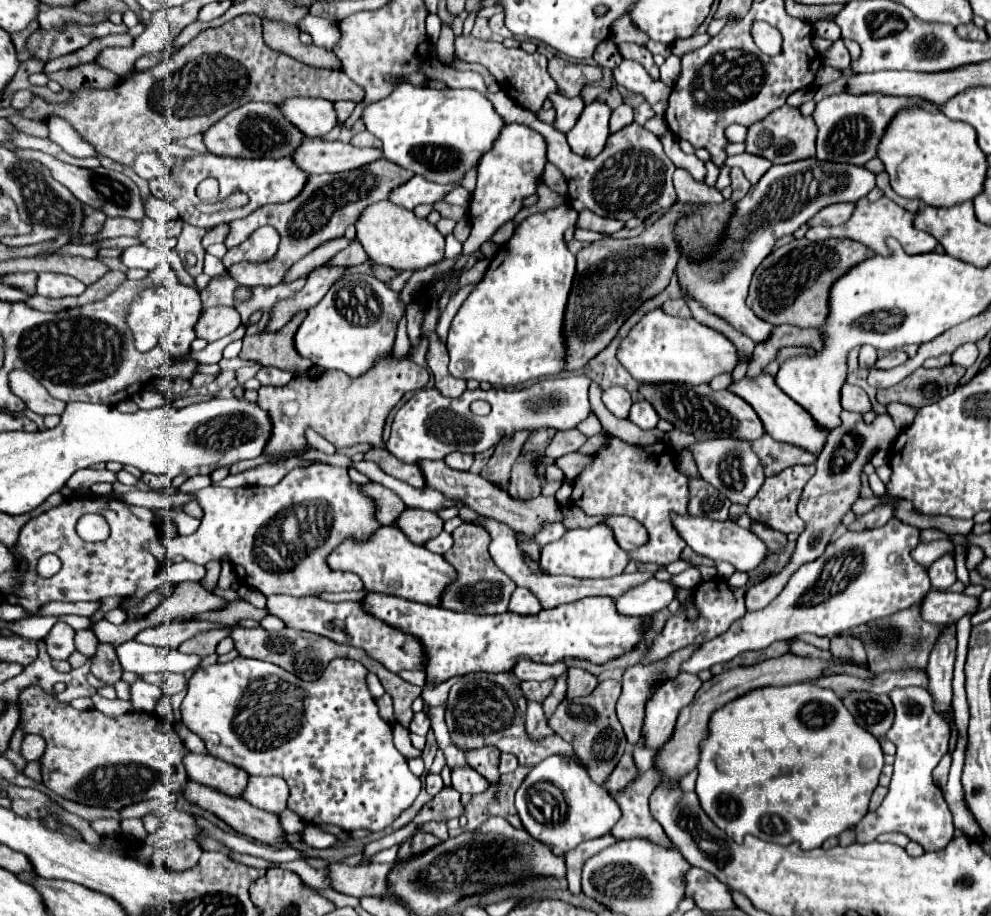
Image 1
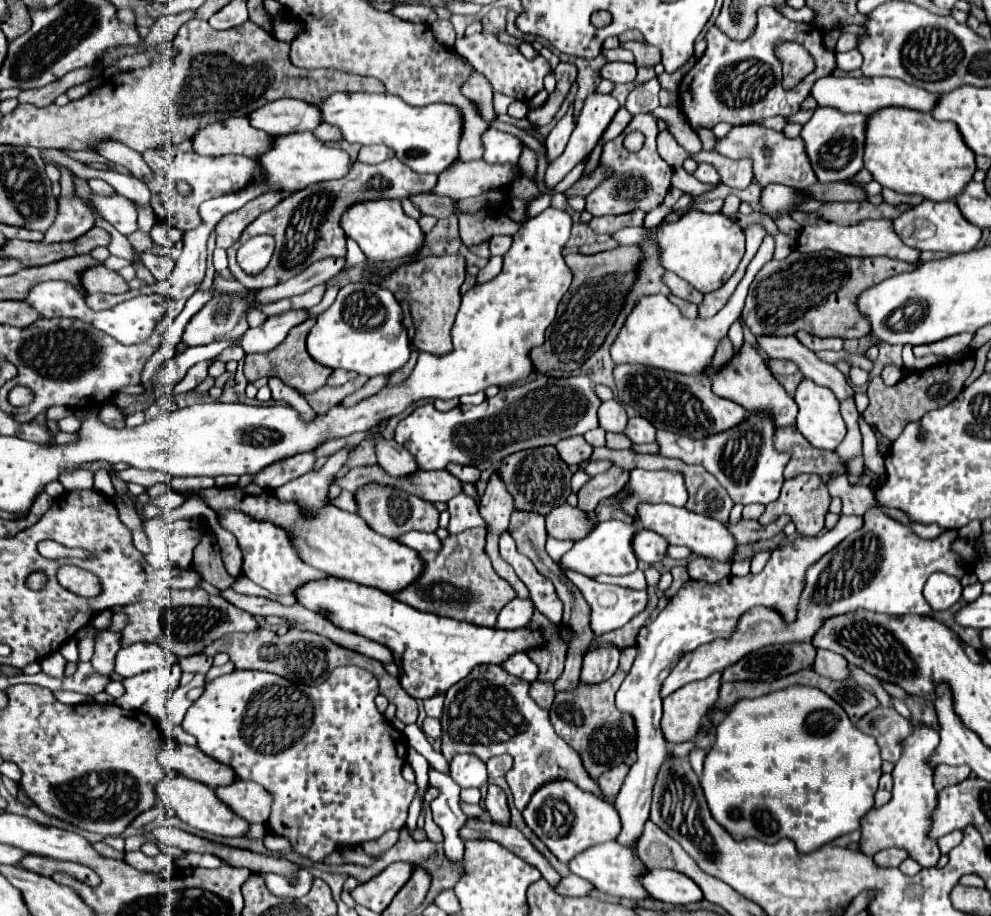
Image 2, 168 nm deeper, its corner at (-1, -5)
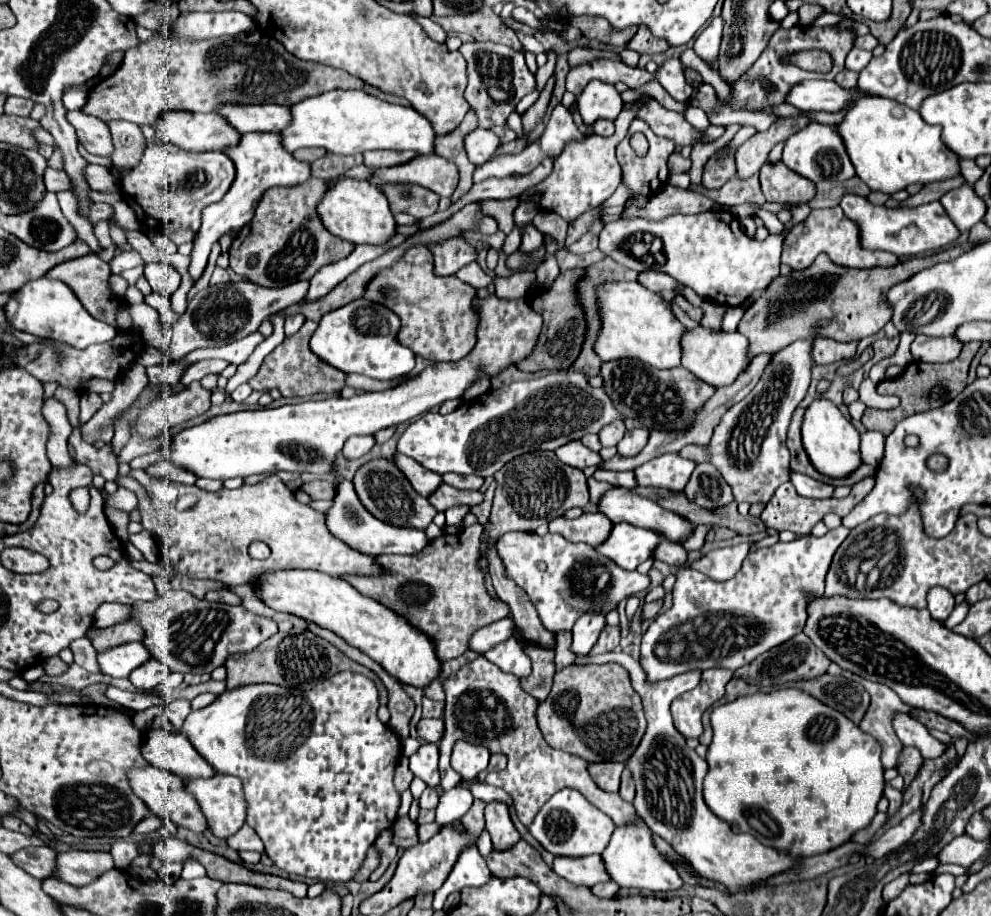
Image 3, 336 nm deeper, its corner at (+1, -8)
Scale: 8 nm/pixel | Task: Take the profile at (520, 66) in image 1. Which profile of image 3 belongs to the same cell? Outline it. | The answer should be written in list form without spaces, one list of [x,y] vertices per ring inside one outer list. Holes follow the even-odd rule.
[[[463,43],[459,53],[467,61],[467,79],[469,85],[465,89],[465,99],[469,101],[471,111],[477,115],[481,129],[491,129],[497,125],[505,125],[507,117],[515,111],[517,103],[535,89],[535,77],[525,65],[525,57],[521,51],[513,51],[507,45],[499,43]]]

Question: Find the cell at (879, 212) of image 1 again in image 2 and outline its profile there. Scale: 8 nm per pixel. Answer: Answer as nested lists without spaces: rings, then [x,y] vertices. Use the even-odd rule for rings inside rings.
[[[863,220],[855,226],[839,226],[833,222],[821,222],[817,226],[805,226],[797,240],[799,252],[819,252],[819,250],[835,250],[847,256],[887,256],[897,258],[909,264],[917,264],[921,260],[921,252],[909,248],[893,230],[893,220]]]

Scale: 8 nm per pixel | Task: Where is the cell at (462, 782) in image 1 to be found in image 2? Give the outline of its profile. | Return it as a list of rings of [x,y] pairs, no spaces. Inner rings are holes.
[[[455,756],[449,766],[451,778],[459,784],[459,788],[481,788],[487,782],[485,764],[477,756]]]

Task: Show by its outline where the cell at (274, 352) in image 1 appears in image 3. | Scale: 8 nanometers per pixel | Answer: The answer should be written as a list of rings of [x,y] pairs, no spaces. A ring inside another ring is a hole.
[[[305,321],[303,327],[293,337],[285,337],[285,341],[273,353],[269,353],[265,357],[257,375],[253,379],[249,379],[249,385],[261,393],[277,387],[283,397],[309,397],[315,393],[339,393],[345,387],[347,375],[343,371],[323,363],[323,359],[319,359],[309,349],[309,339],[315,333],[315,327],[317,327],[315,321]]]

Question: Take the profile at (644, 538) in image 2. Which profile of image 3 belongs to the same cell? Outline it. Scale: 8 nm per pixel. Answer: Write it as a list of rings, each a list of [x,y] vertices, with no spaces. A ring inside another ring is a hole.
[[[663,539],[663,541],[659,543],[659,547],[655,549],[653,557],[655,557],[655,559],[661,559],[661,561],[665,561],[665,563],[669,563],[669,565],[675,565],[675,567],[687,563],[685,547],[683,547],[683,545],[677,545],[677,543],[671,543],[669,539]]]

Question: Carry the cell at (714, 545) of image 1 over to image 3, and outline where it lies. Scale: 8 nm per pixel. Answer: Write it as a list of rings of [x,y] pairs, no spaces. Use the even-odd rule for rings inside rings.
[[[613,487],[613,489],[605,491],[605,493],[601,495],[599,503],[597,503],[597,509],[599,509],[599,513],[603,513],[611,523],[623,523],[623,521],[625,521],[625,523],[631,523],[631,525],[635,525],[635,527],[653,529],[653,531],[663,533],[663,535],[665,535],[667,539],[671,539],[671,541],[685,539],[685,537],[689,537],[689,535],[693,533],[693,525],[691,525],[687,519],[683,519],[683,517],[679,517],[679,515],[675,515],[675,513],[671,513],[671,511],[659,507],[653,499],[641,497],[641,495],[637,495],[637,493],[633,493],[631,489],[625,489],[625,487]]]

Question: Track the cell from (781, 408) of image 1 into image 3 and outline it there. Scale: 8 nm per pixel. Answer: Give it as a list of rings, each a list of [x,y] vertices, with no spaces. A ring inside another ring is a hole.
[[[697,325],[695,329],[689,329],[683,333],[683,359],[681,365],[689,369],[695,377],[701,381],[713,385],[713,387],[725,387],[725,383],[731,383],[737,379],[737,375],[749,365],[747,357],[747,339],[741,333],[725,333],[725,331],[713,331],[703,325]]]

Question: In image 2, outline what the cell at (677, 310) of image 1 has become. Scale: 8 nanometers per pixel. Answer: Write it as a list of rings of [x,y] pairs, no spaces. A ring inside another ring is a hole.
[[[673,294],[669,296],[669,300],[681,310],[681,314],[683,314],[685,318],[695,318],[695,316],[697,316],[697,306],[695,306],[695,304],[689,304],[689,302],[685,302],[685,300],[673,296]]]

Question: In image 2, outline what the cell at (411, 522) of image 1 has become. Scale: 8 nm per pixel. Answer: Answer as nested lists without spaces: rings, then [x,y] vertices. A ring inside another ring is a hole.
[[[367,484],[365,488],[357,490],[355,494],[357,504],[359,504],[359,516],[379,534],[397,538],[403,536],[405,532],[419,530],[419,532],[435,532],[439,528],[439,510],[431,504],[425,502],[413,494],[407,494],[403,490],[395,488],[385,488],[377,484]]]

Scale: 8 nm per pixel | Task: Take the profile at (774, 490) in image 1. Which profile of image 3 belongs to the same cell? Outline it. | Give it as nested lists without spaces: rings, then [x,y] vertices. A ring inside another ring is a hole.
[[[867,477],[867,479],[863,479],[861,483],[857,483],[857,485],[853,485],[853,489],[851,489],[851,493],[847,495],[847,497],[843,497],[843,499],[833,499],[833,497],[829,497],[829,499],[807,499],[807,497],[801,497],[797,491],[795,491],[795,487],[787,481],[787,483],[783,483],[777,491],[775,491],[775,495],[769,499],[769,503],[765,505],[765,509],[763,509],[763,513],[761,513],[761,519],[763,519],[763,523],[767,525],[767,527],[771,527],[771,529],[777,529],[777,531],[793,531],[793,533],[799,533],[799,535],[807,535],[807,533],[811,533],[811,529],[815,527],[815,523],[819,523],[827,513],[835,513],[835,515],[839,515],[839,517],[845,517],[859,501],[863,501],[863,497],[873,489],[873,483],[875,483],[875,479],[873,477]]]

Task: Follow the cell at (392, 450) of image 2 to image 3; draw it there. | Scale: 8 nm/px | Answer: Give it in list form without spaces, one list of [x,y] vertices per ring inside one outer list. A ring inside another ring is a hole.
[[[397,453],[397,455],[393,457],[393,461],[395,461],[395,465],[405,473],[405,477],[411,481],[413,489],[415,489],[419,495],[423,495],[423,497],[429,497],[429,495],[441,485],[441,477],[439,477],[439,475],[427,471],[425,467],[421,467],[421,465],[415,463],[413,459],[409,459],[407,455]]]

